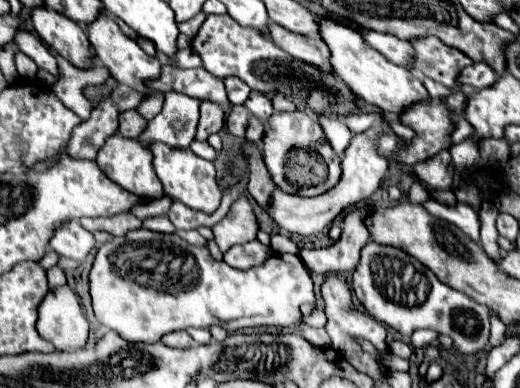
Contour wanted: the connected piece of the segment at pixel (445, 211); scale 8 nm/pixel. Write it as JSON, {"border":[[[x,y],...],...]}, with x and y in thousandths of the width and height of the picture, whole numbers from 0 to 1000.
{"border":[[[821,513],[813,523],[813,534],[837,554],[837,559],[848,559],[856,570],[867,570],[875,575],[883,590],[890,590],[906,616],[921,621],[921,559],[917,559],[917,544],[902,528],[902,523],[887,523],[879,518],[875,528],[856,528],[856,523],[844,523],[840,513]]]}

